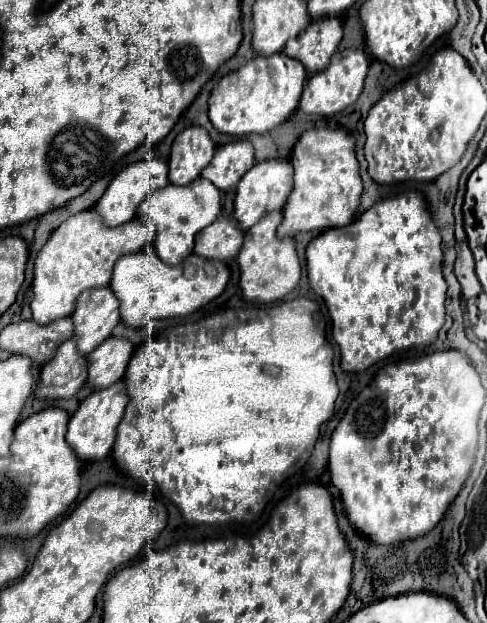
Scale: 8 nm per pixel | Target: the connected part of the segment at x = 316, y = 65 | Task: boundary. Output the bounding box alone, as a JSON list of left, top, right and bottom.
[284,16,342,74]

